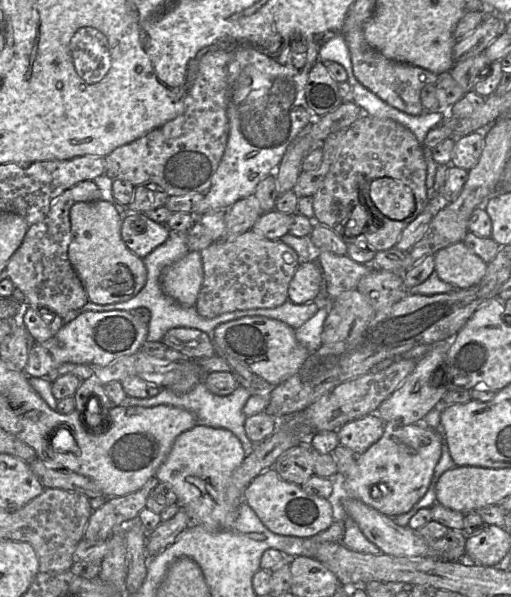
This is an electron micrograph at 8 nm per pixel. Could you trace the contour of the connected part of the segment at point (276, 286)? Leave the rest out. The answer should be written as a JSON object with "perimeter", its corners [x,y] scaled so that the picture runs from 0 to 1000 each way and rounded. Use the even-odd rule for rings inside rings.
{"perimeter":[[[487,385],[450,404],[423,404],[391,420],[397,472],[382,509],[384,521],[415,534],[432,526],[503,516],[540,516],[564,503],[566,476],[577,461],[587,434],[581,424],[546,402],[526,402]]]}

